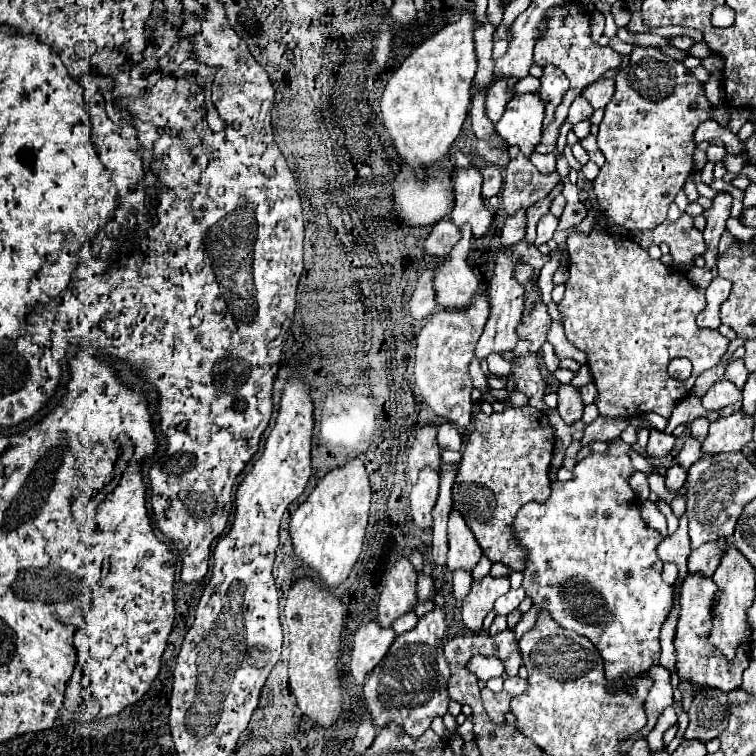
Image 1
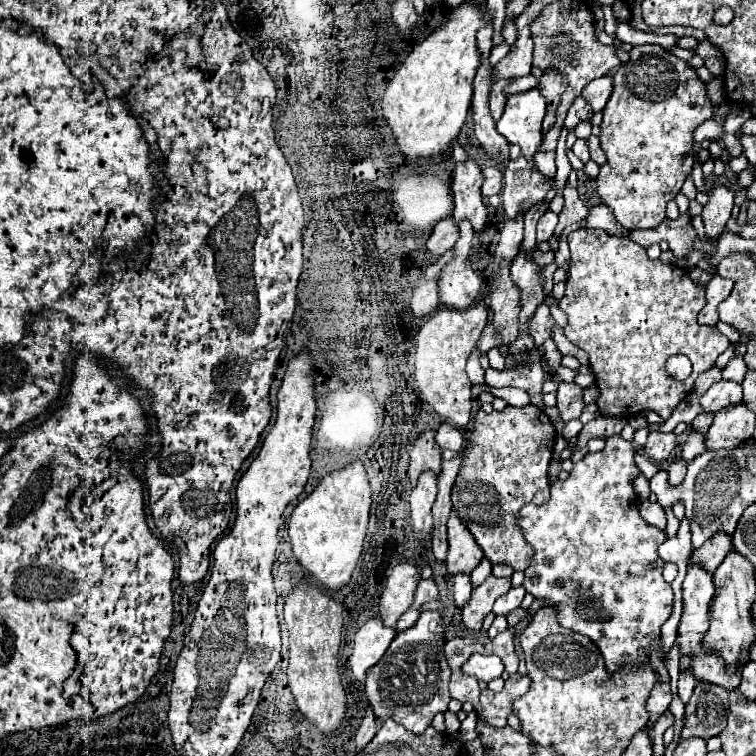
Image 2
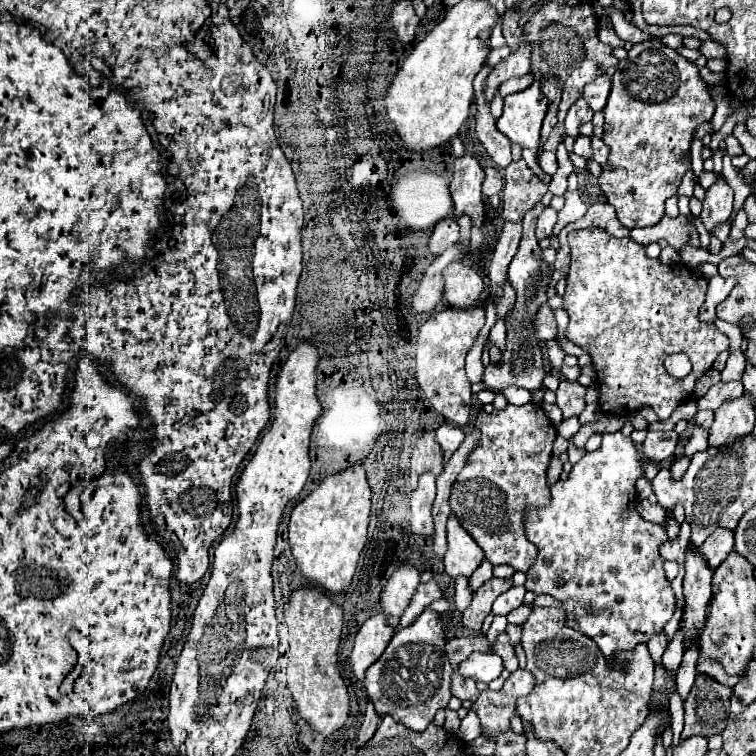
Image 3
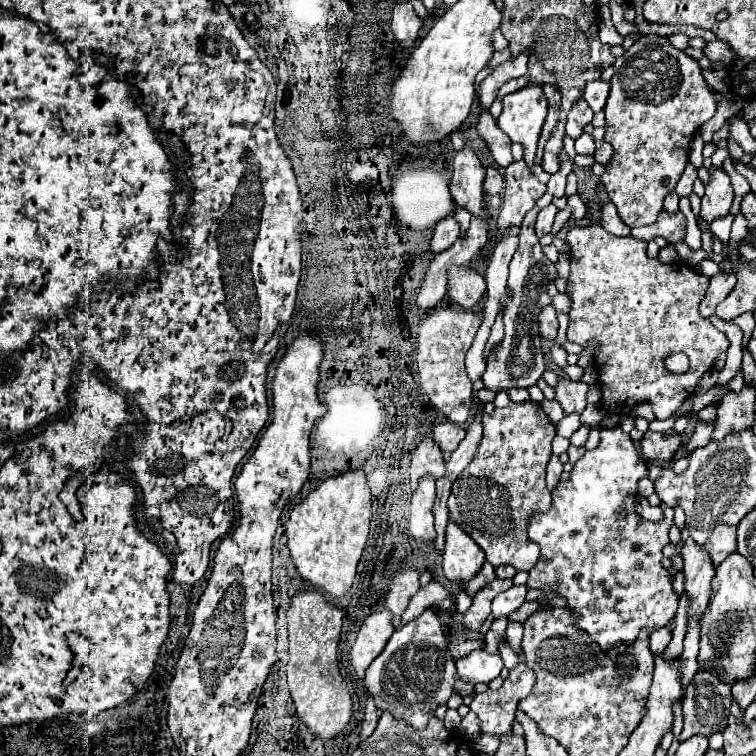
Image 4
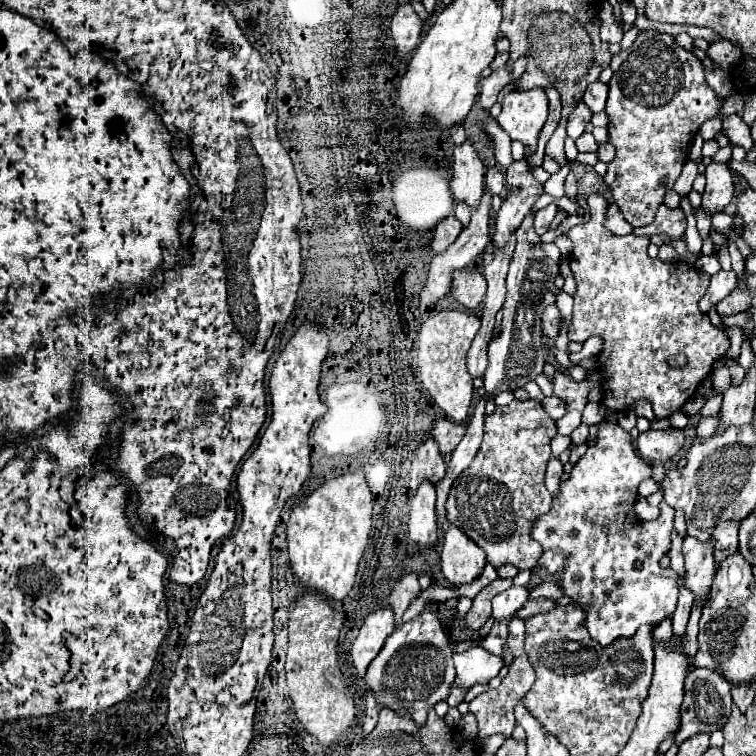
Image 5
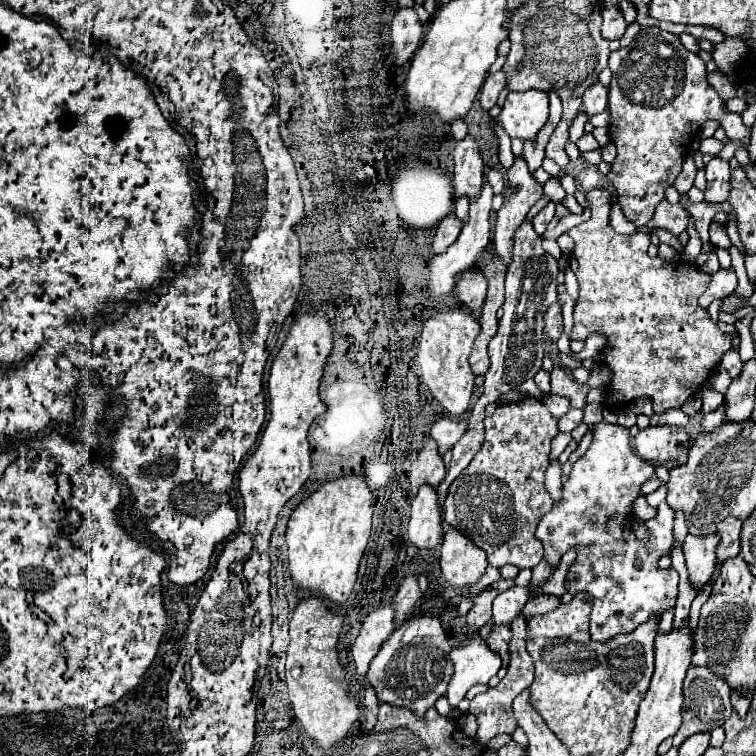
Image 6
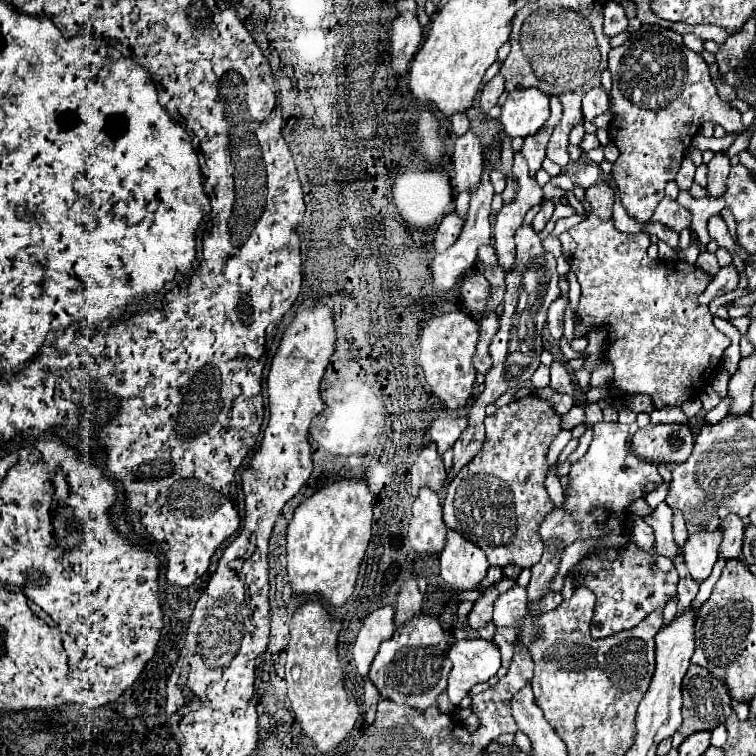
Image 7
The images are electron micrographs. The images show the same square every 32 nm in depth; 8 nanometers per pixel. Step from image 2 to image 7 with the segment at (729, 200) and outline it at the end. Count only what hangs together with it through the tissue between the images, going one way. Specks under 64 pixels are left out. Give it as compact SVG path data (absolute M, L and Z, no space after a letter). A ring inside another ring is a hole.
M718 152L714 158L708 162L708 186L706 186L706 196L712 198L722 198L726 192L726 174L730 172L730 160Z

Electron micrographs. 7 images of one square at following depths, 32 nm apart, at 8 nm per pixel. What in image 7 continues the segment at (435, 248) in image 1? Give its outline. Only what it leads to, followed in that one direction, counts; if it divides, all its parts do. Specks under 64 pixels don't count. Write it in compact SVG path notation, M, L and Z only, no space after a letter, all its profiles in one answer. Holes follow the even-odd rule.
M448 214L448 216L444 216L444 220L440 222L440 226L438 226L438 230L436 230L434 250L436 250L436 252L442 252L442 250L450 248L450 246L456 242L456 238L458 238L462 226L464 226L464 220L462 220L458 214Z

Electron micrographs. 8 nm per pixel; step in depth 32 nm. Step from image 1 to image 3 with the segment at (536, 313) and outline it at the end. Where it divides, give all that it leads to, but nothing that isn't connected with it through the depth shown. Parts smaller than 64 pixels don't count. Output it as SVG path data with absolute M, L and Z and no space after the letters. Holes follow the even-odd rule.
M548 304L538 308L536 320L534 320L534 334L536 334L538 342L554 340L554 336L556 336L556 320L554 320L554 314Z

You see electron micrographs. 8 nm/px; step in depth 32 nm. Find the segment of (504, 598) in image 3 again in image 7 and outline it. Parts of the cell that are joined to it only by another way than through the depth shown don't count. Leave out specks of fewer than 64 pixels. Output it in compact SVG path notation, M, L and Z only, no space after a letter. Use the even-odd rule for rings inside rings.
M514 586L508 592L500 594L494 602L494 624L496 628L504 628L510 626L514 628L516 622L522 618L522 614L526 614L526 588Z

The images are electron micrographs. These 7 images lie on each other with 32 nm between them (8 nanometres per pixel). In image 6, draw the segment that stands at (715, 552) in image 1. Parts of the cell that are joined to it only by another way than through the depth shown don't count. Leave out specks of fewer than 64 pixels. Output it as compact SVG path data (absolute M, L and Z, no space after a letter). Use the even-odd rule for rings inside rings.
M726 518L718 522L718 528L716 528L716 536L720 538L716 546L718 562L724 562L740 552L740 528L742 528L742 520L738 518Z

